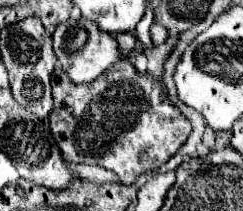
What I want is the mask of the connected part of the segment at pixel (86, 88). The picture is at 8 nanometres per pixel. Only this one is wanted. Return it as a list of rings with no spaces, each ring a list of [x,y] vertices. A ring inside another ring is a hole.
[[[126,58],[112,64],[112,68],[92,84],[74,84],[62,68],[56,68],[52,74],[52,94],[56,100],[56,112],[50,116],[50,130],[64,160],[112,170],[122,184],[132,184],[140,174],[158,170],[180,150],[192,132],[190,120],[168,100],[164,84],[148,72],[138,72]]]

